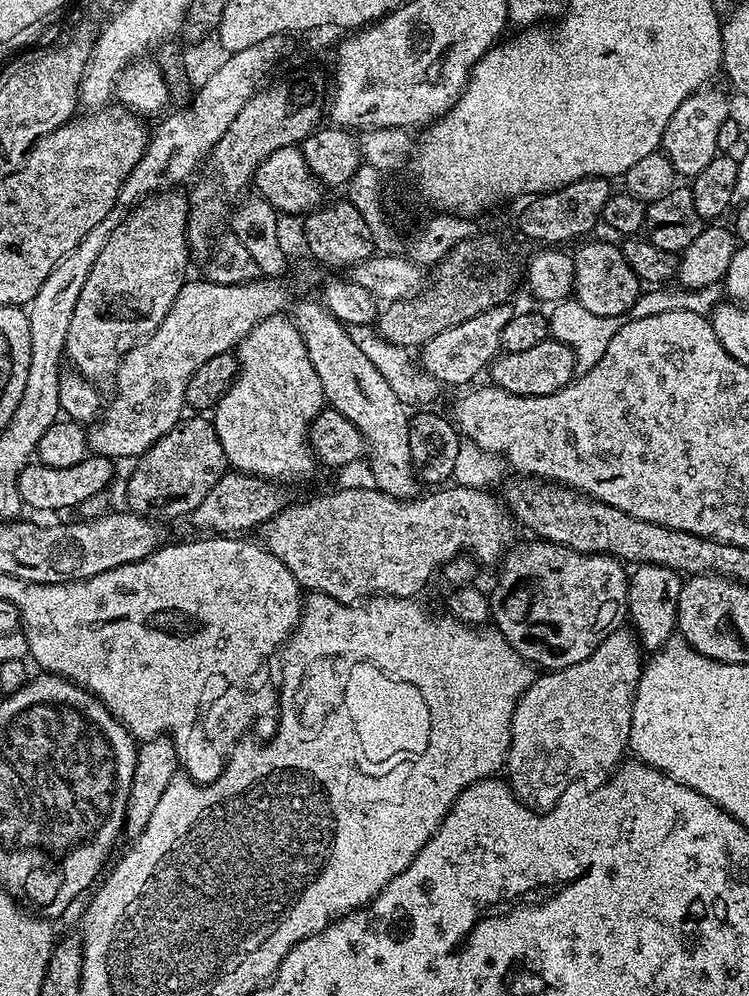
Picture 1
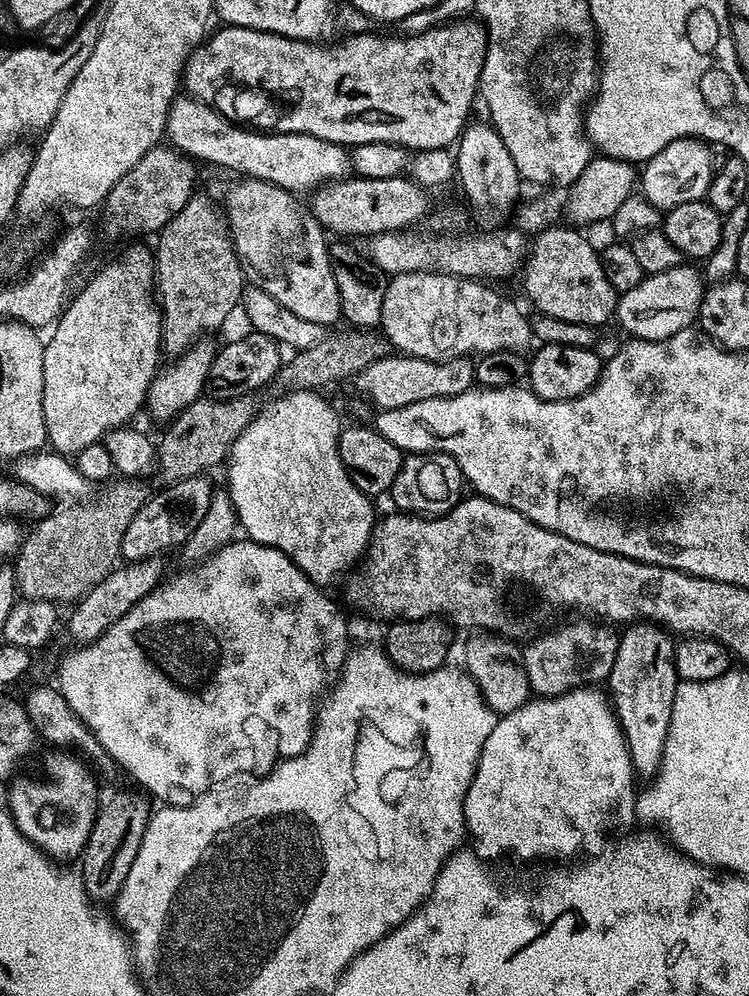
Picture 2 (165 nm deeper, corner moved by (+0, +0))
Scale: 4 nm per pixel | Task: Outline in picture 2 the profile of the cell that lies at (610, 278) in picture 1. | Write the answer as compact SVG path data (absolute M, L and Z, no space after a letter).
M551 226L543 232L537 232L531 241L526 259L523 261L524 288L528 291L528 300L536 307L537 313L558 318L564 324L578 322L601 326L613 319L616 311L618 293L606 278L604 267L600 261L597 245L592 245L583 231L572 226Z

